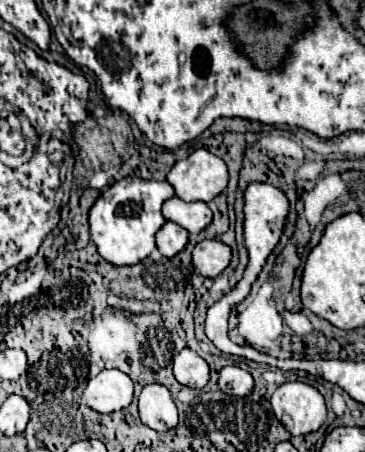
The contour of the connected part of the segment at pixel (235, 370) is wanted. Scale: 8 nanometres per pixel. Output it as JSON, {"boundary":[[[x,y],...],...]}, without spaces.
{"boundary":[[[228,365],[220,371],[220,379],[218,379],[220,389],[226,395],[236,395],[236,397],[248,397],[252,393],[252,375],[236,365]]]}

